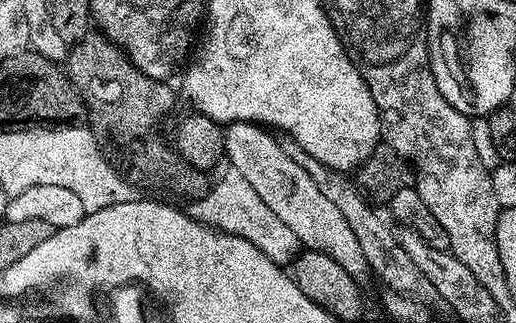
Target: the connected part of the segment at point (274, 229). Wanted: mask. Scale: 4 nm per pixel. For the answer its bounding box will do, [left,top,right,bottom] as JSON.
[189,170,300,265]

